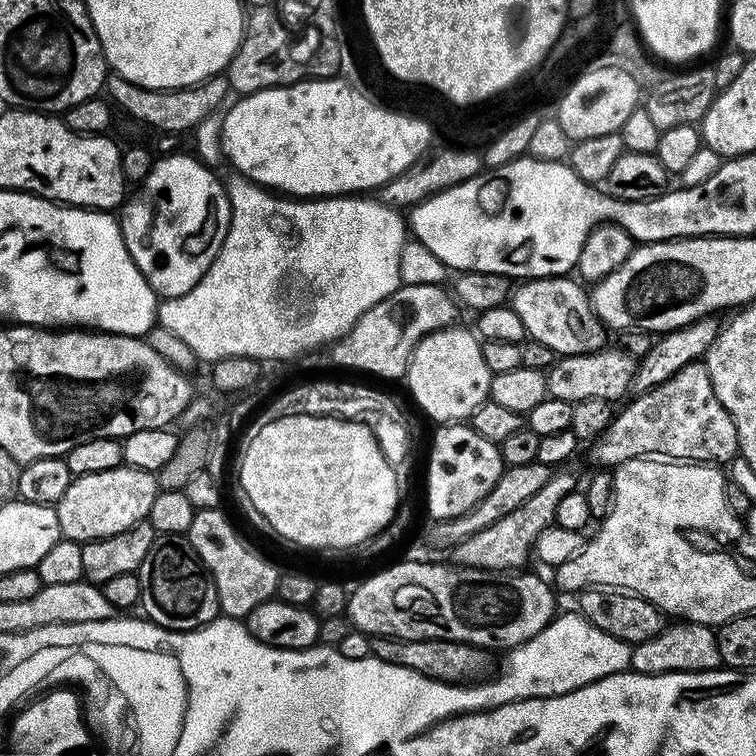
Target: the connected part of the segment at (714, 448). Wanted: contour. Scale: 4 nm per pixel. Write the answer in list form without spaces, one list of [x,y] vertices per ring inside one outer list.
[[[707,363],[688,364],[666,382],[662,382],[656,388],[651,388],[648,392],[633,395],[628,402],[629,404],[621,412],[619,409],[613,415],[612,425],[603,437],[591,445],[592,456],[600,463],[597,465],[615,466],[625,464],[628,460],[648,458],[653,454],[673,462],[711,462],[716,466],[724,466],[737,459],[740,451],[738,430],[726,406],[722,406],[722,402],[718,402],[718,394],[714,394]]]

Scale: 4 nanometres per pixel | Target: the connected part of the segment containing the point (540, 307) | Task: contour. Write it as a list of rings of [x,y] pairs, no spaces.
[[[547,276],[546,278],[517,283],[511,289],[510,306],[514,310],[514,314],[518,314],[518,318],[522,318],[525,337],[529,341],[532,339],[534,343],[541,344],[542,347],[556,352],[557,357],[596,352],[609,343],[609,329],[601,324],[596,317],[596,313],[593,312],[589,293],[587,291],[583,292],[579,288],[581,285],[575,279],[573,280],[568,276]]]

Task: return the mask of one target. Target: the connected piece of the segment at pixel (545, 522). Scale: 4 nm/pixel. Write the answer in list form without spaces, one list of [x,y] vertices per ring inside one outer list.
[[[568,470],[553,471],[552,477],[542,486],[542,490],[537,490],[533,496],[526,498],[518,510],[510,510],[506,518],[498,518],[484,530],[478,530],[470,534],[462,543],[455,545],[451,549],[451,563],[461,568],[485,568],[486,570],[506,570],[507,568],[523,569],[524,564],[533,555],[537,538],[548,528],[556,523],[558,514],[558,502],[566,498],[566,494],[577,491],[576,476]]]

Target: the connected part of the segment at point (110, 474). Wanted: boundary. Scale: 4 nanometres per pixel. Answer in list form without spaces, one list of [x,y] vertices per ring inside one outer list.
[[[127,466],[102,470],[102,474],[77,476],[66,490],[66,494],[62,494],[62,498],[54,505],[61,537],[87,542],[118,534],[140,520],[148,519],[157,491],[153,473]]]

